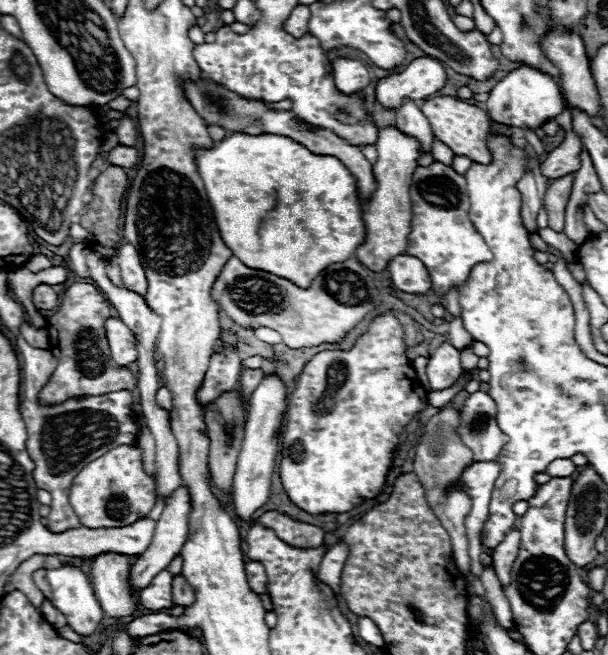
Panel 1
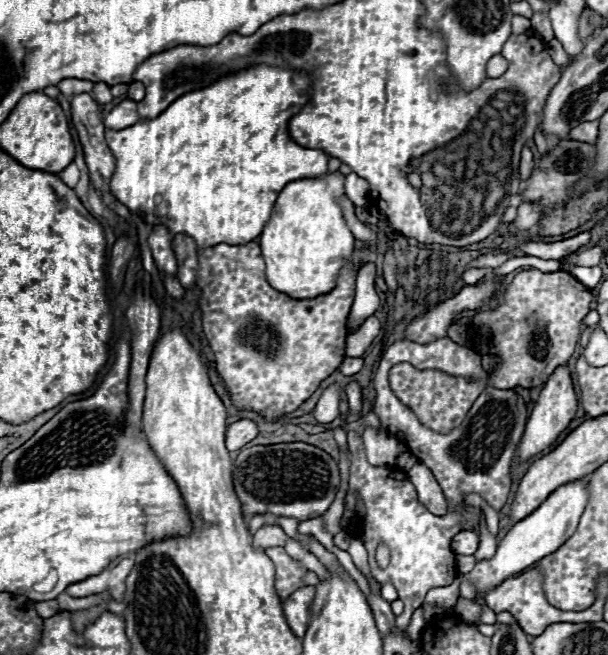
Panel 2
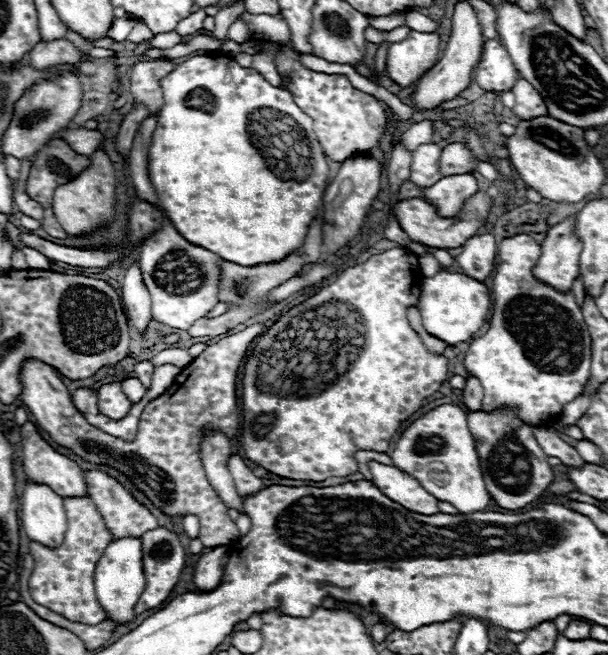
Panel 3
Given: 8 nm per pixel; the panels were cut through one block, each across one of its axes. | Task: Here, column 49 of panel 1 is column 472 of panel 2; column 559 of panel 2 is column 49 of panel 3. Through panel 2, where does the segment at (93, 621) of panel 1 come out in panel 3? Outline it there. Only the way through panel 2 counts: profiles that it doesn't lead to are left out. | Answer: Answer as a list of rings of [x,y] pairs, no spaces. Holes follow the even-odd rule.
[[[26,482],[20,506],[20,520],[30,540],[58,548],[66,534],[66,512],[62,498],[44,484]]]

